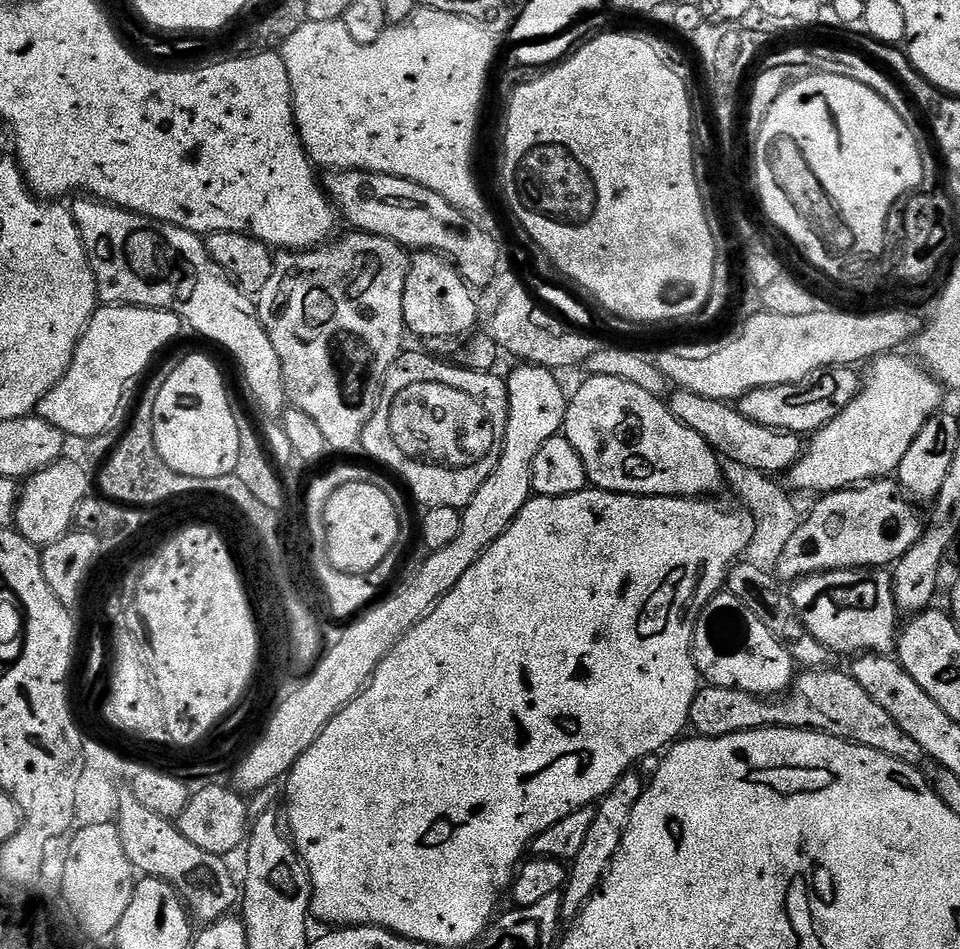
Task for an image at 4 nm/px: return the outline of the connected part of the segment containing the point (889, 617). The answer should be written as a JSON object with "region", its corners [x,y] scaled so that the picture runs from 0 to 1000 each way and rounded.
{"region":[[[882,599],[868,603],[849,603],[847,607],[838,607],[824,616],[825,638],[831,651],[856,677],[864,688],[888,687],[886,689],[920,688],[925,689],[933,682],[935,669],[935,642],[929,626],[928,606],[920,599]]]}

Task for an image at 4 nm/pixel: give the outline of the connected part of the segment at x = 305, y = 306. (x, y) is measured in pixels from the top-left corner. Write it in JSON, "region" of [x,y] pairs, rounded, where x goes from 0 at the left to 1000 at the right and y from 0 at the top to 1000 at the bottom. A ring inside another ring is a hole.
{"region":[[[370,242],[364,246],[331,261],[293,264],[286,271],[281,297],[269,309],[271,338],[281,360],[285,360],[290,381],[294,381],[299,420],[303,429],[315,432],[335,453],[347,477],[363,476],[375,468],[381,445],[396,421],[402,394],[422,366],[423,355],[420,306],[426,267],[401,249]]]}

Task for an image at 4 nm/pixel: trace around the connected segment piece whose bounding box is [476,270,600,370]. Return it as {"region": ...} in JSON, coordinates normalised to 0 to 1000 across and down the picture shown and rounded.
{"region":[[[520,286],[516,293],[496,314],[497,345],[522,369],[527,369],[539,379],[564,385],[566,388],[603,387],[624,368],[624,361],[611,351],[595,346],[595,342],[563,323],[548,299],[533,287]]]}

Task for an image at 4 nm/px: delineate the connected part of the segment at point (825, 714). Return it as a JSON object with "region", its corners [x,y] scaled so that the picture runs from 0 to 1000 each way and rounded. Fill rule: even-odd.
{"region":[[[834,707],[826,715],[825,724],[811,736],[782,733],[773,727],[730,724],[719,744],[717,762],[720,770],[727,776],[755,776],[805,765],[845,767],[847,771],[859,771],[886,784],[897,784],[951,807],[964,804],[960,786],[956,786],[956,782],[952,782],[952,778],[948,778],[948,773],[944,773],[940,765],[935,765],[935,761],[931,761],[931,757],[927,757],[927,752],[923,752],[923,748],[898,727],[888,711],[882,707],[863,707]]]}

